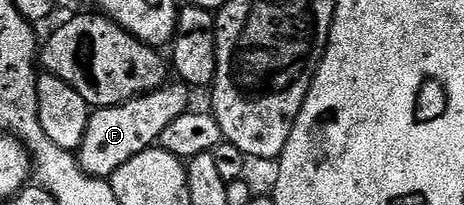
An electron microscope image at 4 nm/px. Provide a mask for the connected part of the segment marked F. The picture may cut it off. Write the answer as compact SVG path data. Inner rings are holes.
M165 84L141 98L131 98L117 106L96 108L89 113L86 136L78 151L78 161L82 172L95 178L111 179L114 171L122 168L126 160L138 156L138 152L151 150L159 143L162 128L178 120L178 116L189 113L189 87L183 84Z

